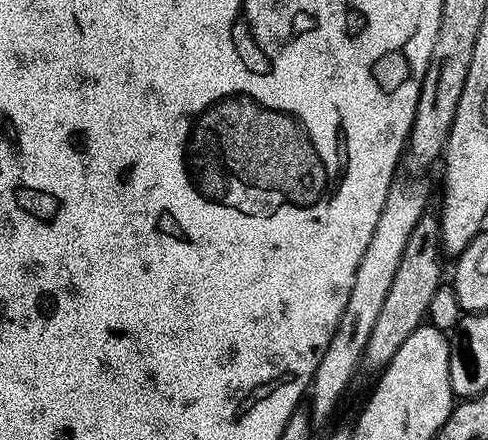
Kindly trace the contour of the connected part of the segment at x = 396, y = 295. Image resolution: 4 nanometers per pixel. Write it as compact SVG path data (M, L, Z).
M426 213L419 217L415 229L411 229L411 237L407 237L407 245L403 249L403 257L399 261L399 269L395 269L395 278L391 281L391 289L387 289L387 298L379 308L379 318L371 328L371 337L367 337L367 349L363 349L361 367L364 370L380 373L399 353L403 341L415 333L415 329L426 322L431 297L443 285L441 279L441 220L436 214Z

